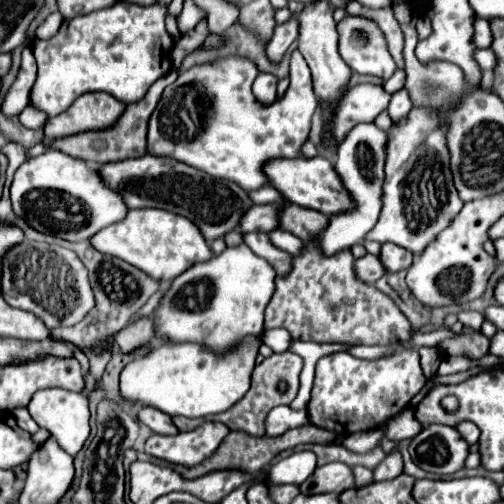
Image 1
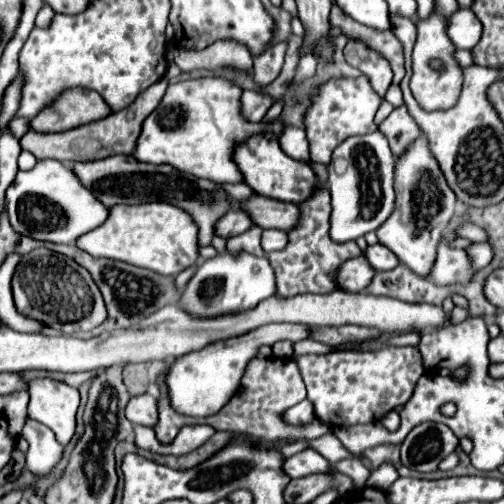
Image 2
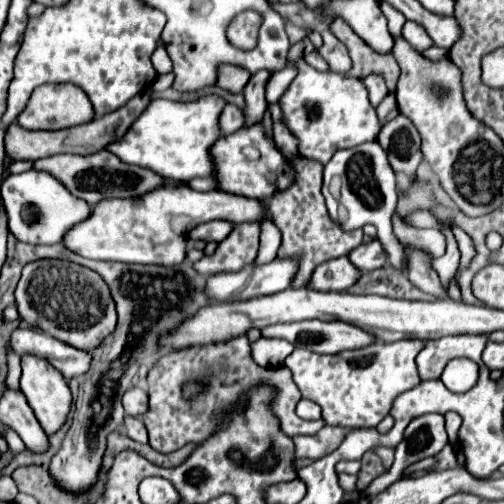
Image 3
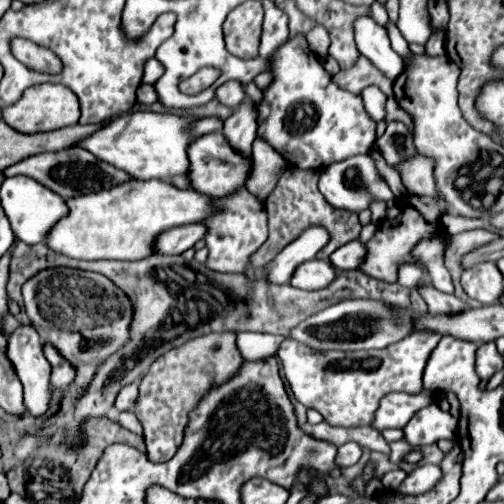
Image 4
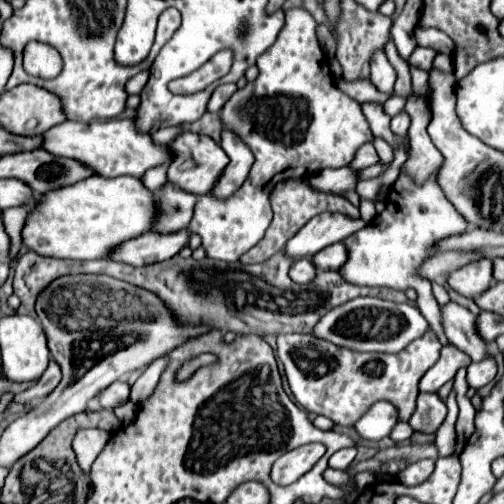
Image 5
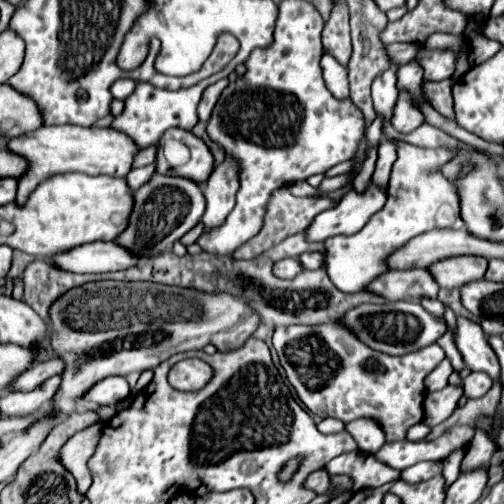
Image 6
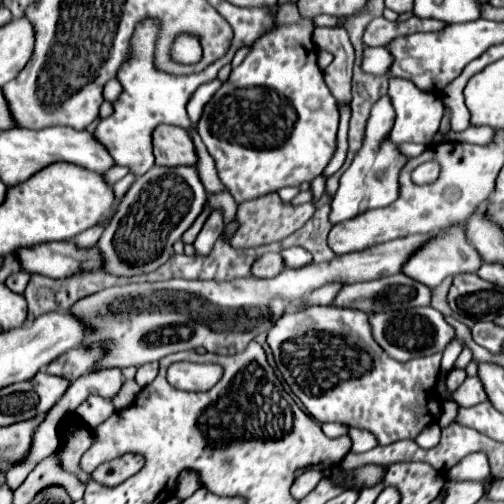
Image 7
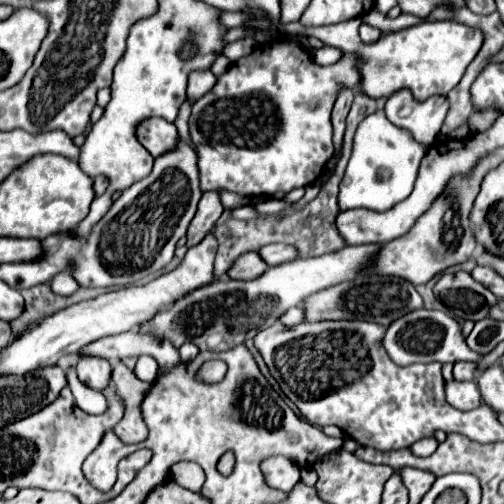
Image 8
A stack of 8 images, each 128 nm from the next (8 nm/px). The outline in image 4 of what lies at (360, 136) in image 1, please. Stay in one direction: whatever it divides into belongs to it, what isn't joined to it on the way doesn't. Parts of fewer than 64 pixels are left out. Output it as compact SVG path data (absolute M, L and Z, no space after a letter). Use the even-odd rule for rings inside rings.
M370 154L352 156L352 158L346 158L342 162L336 162L336 164L330 164L328 168L324 168L320 172L318 190L332 206L344 208L350 212L360 212L362 208L368 208L370 200L394 200L394 194L390 192L388 184L380 178ZM404 264L404 266L400 266L400 276L398 276L398 282L402 284L402 286L406 286L406 288L416 288L416 284L418 284L418 280L420 280L420 276L422 276L422 272L420 272L420 268L416 268L414 264Z

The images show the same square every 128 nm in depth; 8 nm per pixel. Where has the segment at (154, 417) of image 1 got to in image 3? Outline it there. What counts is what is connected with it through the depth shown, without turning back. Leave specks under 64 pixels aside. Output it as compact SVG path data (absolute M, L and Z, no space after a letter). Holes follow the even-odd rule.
M134 386L134 388L130 388L124 394L122 404L124 404L124 412L126 414L130 414L130 416L142 416L148 410L148 394L146 394L146 390Z

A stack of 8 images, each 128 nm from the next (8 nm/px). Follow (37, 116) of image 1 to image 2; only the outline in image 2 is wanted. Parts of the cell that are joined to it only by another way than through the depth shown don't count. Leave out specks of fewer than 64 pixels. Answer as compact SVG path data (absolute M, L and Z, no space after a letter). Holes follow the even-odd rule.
M14 118L14 120L10 120L8 130L10 130L16 138L22 138L24 132L30 130L30 126L28 126L28 118Z

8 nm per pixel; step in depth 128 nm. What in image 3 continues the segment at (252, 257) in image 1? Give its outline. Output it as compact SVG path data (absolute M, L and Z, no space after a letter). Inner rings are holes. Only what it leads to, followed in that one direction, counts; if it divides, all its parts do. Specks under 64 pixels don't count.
M288 256L288 258L274 258L268 264L262 266L246 266L240 272L228 272L228 274L214 274L208 278L208 286L206 286L206 294L214 300L214 302L238 302L238 300L250 300L254 296L264 296L264 294L274 294L274 292L282 292L286 288L290 288L296 272L298 272L298 264L300 258L298 256Z

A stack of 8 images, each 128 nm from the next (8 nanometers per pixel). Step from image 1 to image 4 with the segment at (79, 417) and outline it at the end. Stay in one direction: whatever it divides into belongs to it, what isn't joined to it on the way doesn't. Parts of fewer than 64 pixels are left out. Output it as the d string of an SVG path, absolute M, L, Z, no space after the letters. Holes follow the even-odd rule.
M20 324L8 336L8 358L24 386L24 406L30 414L40 416L50 402L50 364L44 358L42 342L32 324Z

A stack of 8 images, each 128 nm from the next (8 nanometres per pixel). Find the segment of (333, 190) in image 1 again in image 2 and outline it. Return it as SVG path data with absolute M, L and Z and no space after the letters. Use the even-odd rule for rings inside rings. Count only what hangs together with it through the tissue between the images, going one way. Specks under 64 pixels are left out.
M264 132L260 136L252 136L252 140L246 140L236 148L234 156L236 166L240 168L240 174L244 176L244 184L252 188L258 196L268 196L282 202L302 202L306 200L316 186L316 176L308 162L292 160L288 154L282 152L278 140L272 136L272 132Z

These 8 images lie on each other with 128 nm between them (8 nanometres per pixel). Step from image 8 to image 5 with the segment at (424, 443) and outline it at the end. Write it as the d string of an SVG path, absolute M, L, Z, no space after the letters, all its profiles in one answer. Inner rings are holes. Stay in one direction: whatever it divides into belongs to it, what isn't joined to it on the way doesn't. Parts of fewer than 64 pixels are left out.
M400 422L400 424L396 424L396 426L394 426L394 430L392 430L390 438L392 438L394 442L404 442L404 440L408 440L412 434L414 434L414 430L410 428L410 424Z

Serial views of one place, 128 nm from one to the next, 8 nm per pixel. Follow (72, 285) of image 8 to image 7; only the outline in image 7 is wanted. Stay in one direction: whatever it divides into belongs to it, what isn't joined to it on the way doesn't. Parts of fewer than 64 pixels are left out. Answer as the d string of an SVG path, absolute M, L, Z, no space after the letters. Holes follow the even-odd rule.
M96 224L96 228L88 228L88 232L80 232L80 236L74 236L72 242L82 248L82 250L88 250L92 246L96 246L98 238L102 236L102 224Z

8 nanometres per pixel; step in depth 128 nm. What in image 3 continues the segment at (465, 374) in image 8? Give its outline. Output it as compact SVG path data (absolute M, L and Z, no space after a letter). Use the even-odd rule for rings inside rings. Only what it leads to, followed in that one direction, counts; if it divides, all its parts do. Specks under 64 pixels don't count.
M424 414L414 418L406 432L402 442L396 446L396 460L392 468L378 478L370 482L370 486L364 490L364 498L374 498L378 492L384 492L392 482L396 482L402 474L402 470L428 456L436 456L444 446L448 444L448 434L444 428L444 416L442 414Z

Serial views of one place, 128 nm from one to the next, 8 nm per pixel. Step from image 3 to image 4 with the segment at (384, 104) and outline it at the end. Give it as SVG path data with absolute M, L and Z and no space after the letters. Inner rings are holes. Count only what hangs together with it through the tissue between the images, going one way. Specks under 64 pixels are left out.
M390 98L386 106L388 106L388 114L386 114L386 120L388 120L388 122L390 122L390 120L400 120L400 122L403 122L406 125L408 132L413 134L414 127L412 118L408 118L408 116L406 116L406 112L398 108L396 100L394 100L394 98Z

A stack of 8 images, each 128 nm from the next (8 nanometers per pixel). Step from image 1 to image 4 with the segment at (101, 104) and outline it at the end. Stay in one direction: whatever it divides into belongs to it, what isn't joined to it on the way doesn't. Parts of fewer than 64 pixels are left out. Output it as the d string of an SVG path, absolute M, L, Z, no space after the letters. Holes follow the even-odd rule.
M40 84L40 86L26 88L22 92L22 98L18 100L18 104L4 106L2 118L8 126L12 126L14 130L18 130L22 134L48 132L48 130L58 130L58 128L76 124L80 118L80 104L78 104L78 98L72 94L72 90L68 90L66 86L62 86L62 84Z

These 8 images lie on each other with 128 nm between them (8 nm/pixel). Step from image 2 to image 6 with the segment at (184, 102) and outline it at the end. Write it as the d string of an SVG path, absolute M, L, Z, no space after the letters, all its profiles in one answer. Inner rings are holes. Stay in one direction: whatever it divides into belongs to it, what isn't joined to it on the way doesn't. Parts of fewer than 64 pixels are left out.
M42 126L36 132L26 132L6 142L10 152L24 156L28 160L28 172L18 180L16 202L24 204L28 194L48 176L56 172L82 172L82 174L108 174L116 178L126 178L130 172L134 154L138 152L136 144L122 132L112 128L82 128L82 126Z

